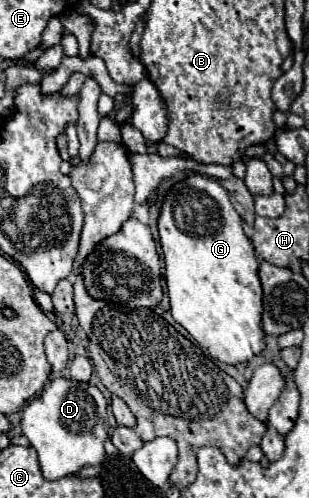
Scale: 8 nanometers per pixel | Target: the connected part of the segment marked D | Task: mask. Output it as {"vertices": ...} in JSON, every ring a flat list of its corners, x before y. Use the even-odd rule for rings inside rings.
{"vertices":[[56,378,46,384,42,394,34,398,22,414,22,432,38,452,44,478,58,480,76,474,84,466,100,464,106,456,104,440,108,438,108,404,90,382]]}

